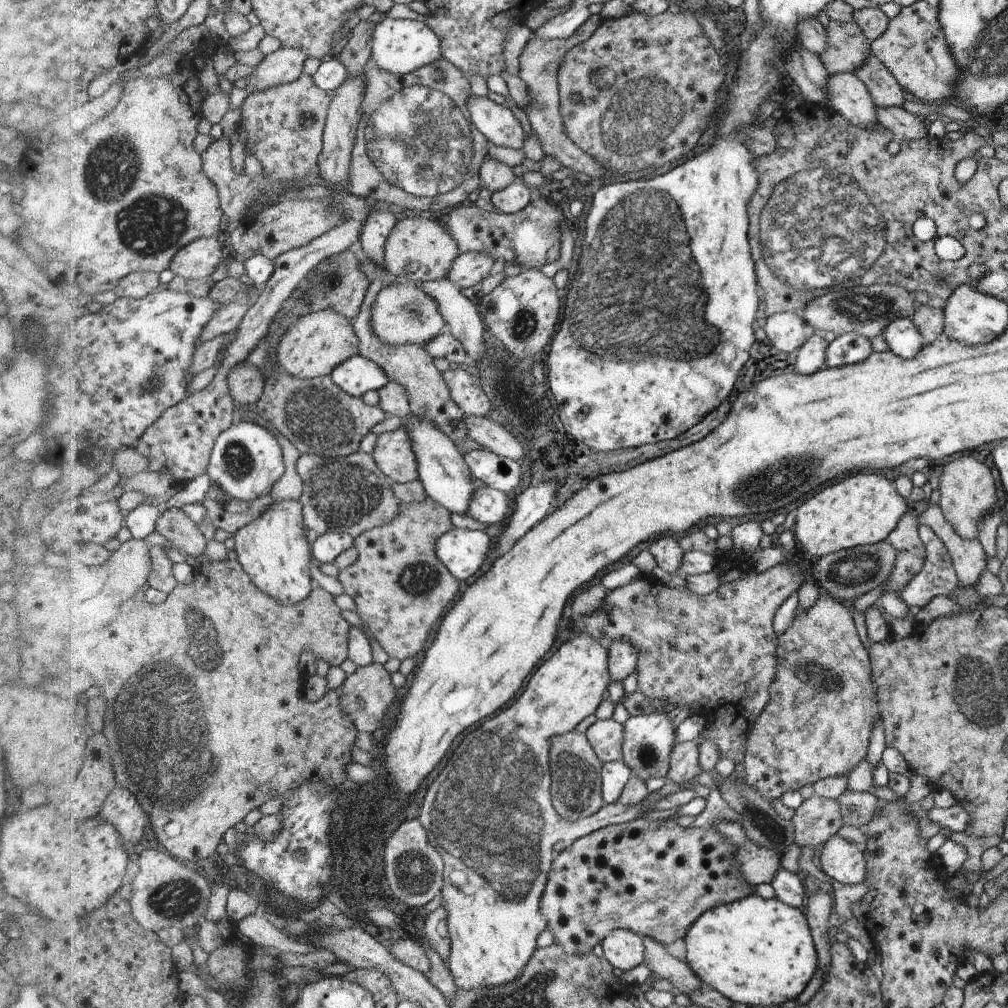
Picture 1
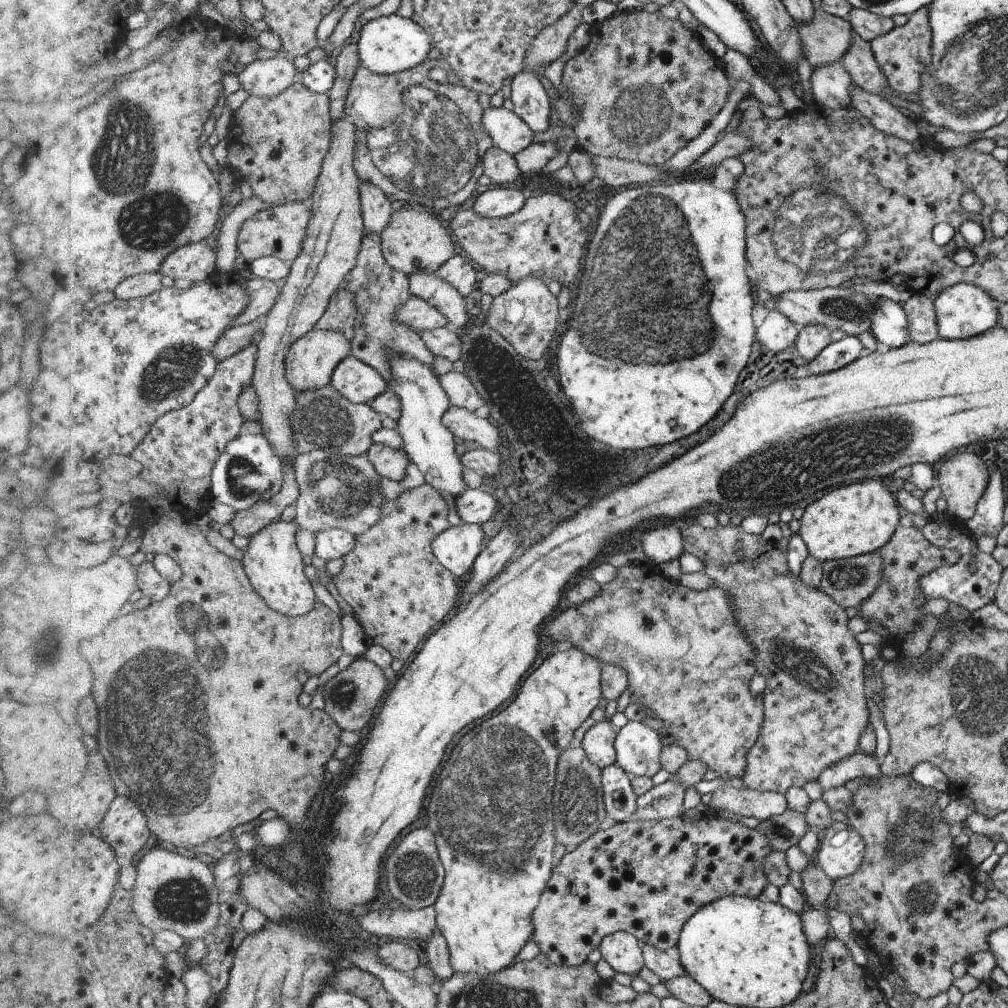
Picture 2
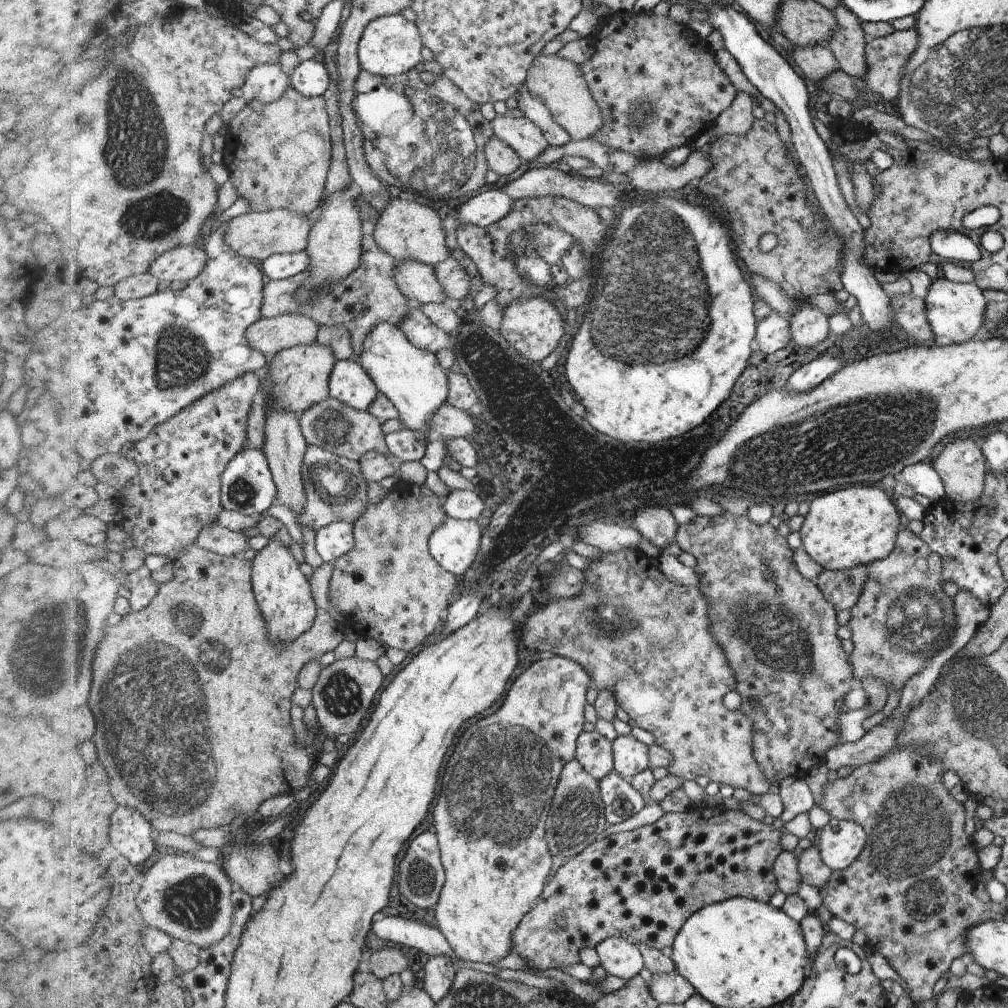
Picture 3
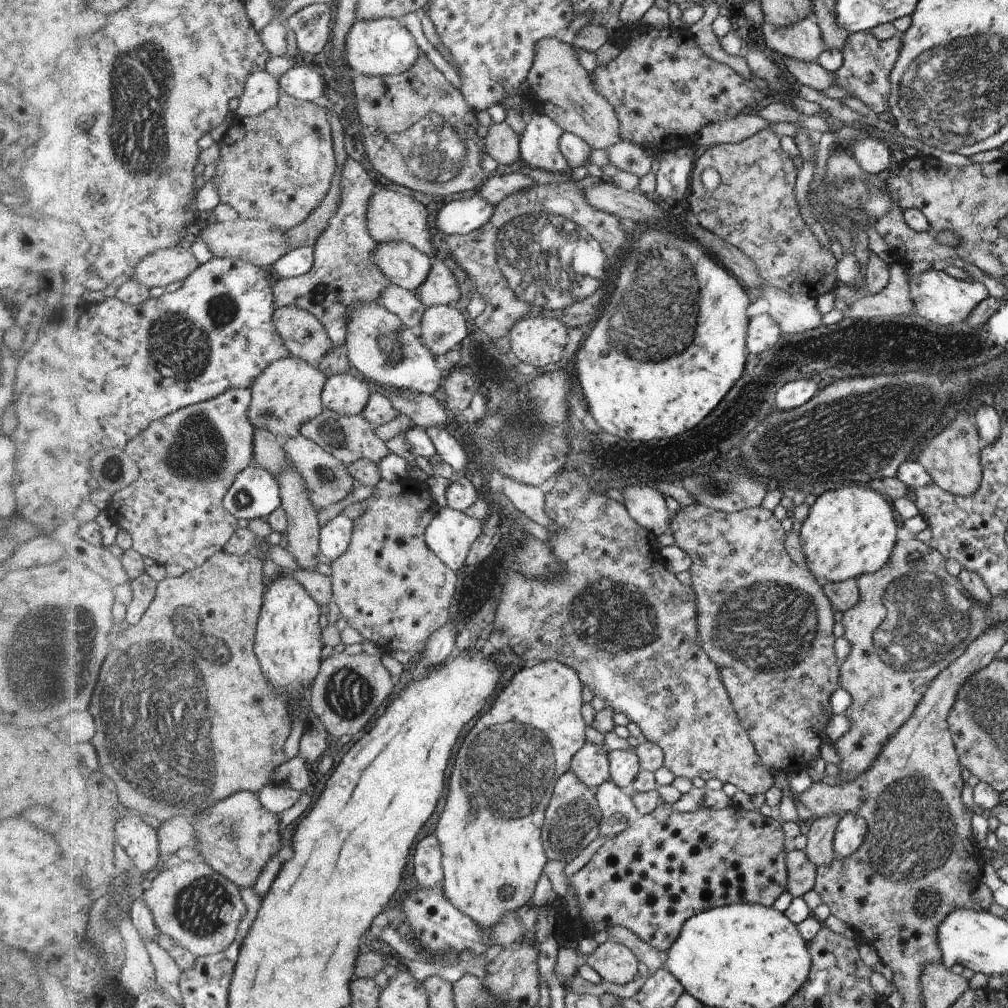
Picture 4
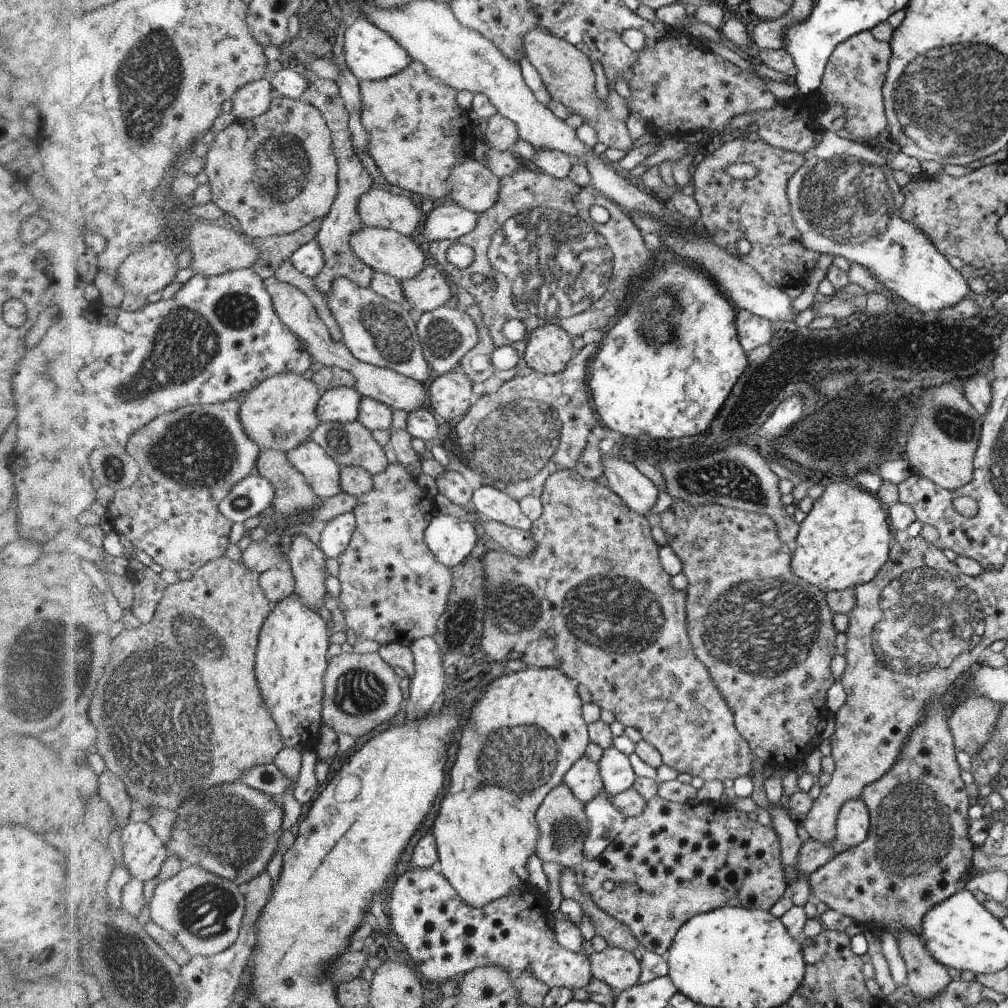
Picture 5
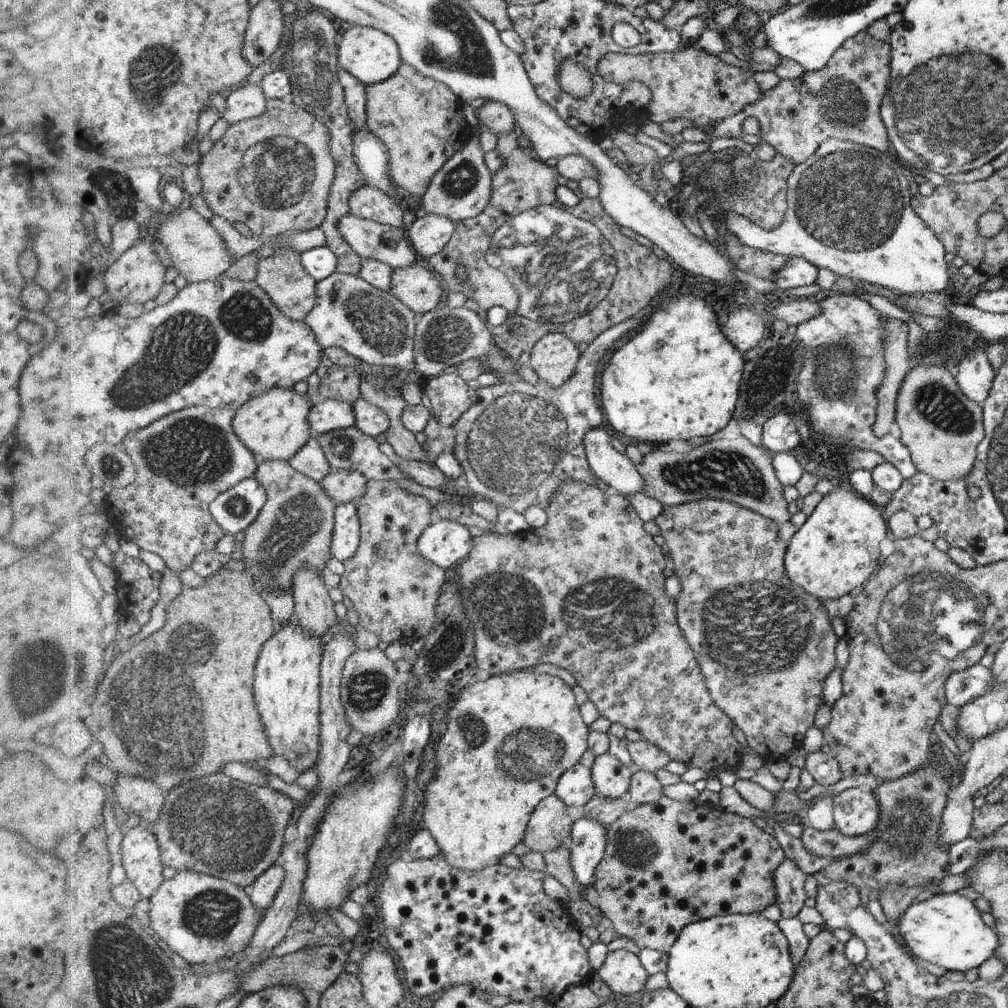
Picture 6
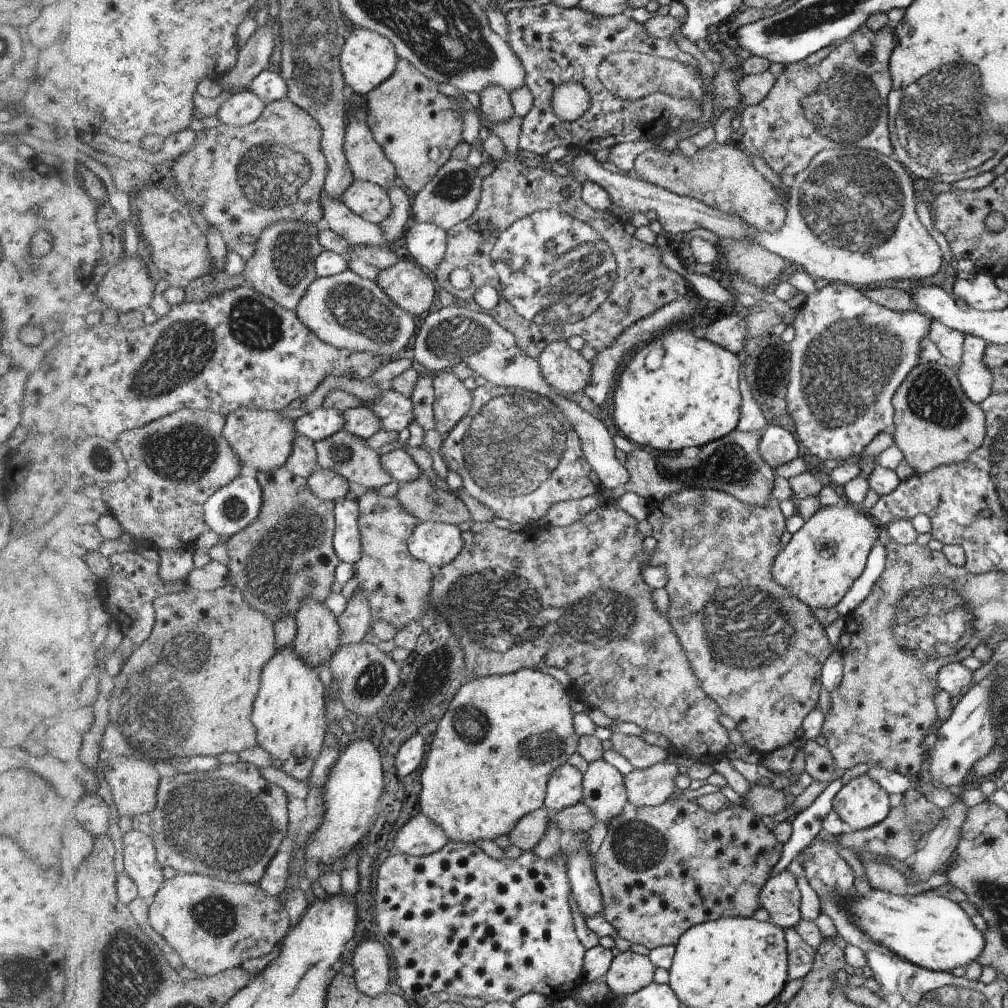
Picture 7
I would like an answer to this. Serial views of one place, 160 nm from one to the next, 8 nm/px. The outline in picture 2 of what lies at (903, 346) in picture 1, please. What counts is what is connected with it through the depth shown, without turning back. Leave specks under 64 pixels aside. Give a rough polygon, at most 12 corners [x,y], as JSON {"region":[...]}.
{"region":[[873,297],[870,332],[890,348],[909,335],[903,305]]}

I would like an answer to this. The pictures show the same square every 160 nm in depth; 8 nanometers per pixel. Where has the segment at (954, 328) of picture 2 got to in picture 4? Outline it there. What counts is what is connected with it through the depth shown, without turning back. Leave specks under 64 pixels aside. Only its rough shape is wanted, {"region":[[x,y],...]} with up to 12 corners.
{"region":[[934,267],[909,275],[914,312],[936,324],[962,323],[988,297]]}

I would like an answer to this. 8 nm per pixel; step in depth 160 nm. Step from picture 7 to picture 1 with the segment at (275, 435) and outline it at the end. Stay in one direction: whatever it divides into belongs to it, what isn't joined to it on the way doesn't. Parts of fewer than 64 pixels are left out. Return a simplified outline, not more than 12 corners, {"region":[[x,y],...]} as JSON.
{"region":[[333,309],[302,317],[283,336],[281,367],[328,376],[359,354],[350,321]]}

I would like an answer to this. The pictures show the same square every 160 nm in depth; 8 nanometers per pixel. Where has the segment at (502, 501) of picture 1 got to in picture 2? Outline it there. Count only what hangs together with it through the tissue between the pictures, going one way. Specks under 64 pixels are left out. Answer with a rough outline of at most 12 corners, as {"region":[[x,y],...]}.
{"region":[[482,488],[455,498],[465,523],[484,524],[494,516],[496,498]]}

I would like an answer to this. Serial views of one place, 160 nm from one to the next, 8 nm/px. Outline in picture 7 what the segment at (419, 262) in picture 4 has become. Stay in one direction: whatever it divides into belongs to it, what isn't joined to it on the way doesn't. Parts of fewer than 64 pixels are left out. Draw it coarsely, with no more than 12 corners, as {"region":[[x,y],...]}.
{"region":[[323,193],[325,226],[350,247],[386,245],[380,226]]}

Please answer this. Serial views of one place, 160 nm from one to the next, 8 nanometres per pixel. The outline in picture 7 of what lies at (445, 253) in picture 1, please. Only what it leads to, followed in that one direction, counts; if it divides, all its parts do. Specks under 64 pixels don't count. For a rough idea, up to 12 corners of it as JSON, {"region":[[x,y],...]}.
{"region":[[354,179],[341,200],[377,225],[392,208],[387,190]]}

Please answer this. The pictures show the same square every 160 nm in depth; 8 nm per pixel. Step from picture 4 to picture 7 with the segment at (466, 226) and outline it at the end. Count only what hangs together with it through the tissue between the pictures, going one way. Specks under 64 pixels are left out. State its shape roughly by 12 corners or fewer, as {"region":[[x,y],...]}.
{"region":[[410,223],[406,248],[433,275],[445,256],[448,232]]}

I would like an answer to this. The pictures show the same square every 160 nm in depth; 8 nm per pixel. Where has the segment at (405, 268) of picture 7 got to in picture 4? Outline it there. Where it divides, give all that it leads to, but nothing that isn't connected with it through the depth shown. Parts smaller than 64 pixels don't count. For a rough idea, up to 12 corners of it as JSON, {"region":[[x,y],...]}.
{"region":[[431,258],[414,290],[423,306],[455,304],[458,282],[443,259]]}

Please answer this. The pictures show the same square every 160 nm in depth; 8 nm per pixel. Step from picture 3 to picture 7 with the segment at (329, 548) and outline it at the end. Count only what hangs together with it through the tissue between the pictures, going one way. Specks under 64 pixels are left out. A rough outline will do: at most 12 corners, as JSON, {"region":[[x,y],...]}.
{"region":[[336,504],[333,547],[341,562],[354,565],[364,554],[360,504]]}

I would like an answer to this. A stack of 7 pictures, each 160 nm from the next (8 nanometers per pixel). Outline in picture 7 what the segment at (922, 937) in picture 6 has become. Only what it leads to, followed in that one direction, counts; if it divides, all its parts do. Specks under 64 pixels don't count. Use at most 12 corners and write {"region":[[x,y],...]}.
{"region":[[872,889],[849,900],[871,941],[931,971],[985,938],[948,898]]}

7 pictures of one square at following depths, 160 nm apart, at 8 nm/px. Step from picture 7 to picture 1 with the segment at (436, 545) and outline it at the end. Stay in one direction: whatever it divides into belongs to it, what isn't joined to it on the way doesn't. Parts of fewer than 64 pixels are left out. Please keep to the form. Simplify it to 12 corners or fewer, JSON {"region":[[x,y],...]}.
{"region":[[454,527],[436,551],[462,582],[482,568],[490,538],[482,529]]}

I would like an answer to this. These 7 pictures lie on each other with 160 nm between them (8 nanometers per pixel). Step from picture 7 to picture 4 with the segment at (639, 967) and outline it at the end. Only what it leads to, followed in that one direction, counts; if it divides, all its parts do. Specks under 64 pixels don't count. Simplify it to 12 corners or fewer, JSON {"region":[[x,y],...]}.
{"region":[[614,941],[582,955],[602,980],[625,985],[638,970],[636,957]]}

